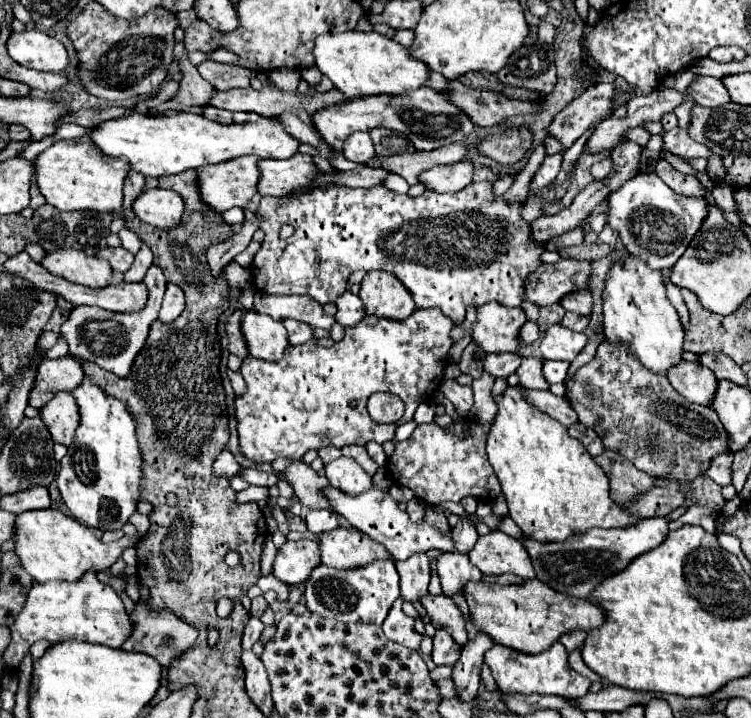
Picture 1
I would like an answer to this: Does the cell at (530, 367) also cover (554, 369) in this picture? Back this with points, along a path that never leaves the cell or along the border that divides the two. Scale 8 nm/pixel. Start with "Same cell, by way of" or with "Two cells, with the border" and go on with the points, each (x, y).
Two cells, with the border (544, 360), (543, 374), (545, 375), (545, 378), (547, 379), (547, 382), (549, 382), (550, 385)

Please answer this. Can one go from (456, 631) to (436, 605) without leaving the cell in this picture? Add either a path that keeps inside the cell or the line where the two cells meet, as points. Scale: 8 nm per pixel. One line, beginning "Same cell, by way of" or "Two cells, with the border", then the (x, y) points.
Same cell, by way of (447, 619)

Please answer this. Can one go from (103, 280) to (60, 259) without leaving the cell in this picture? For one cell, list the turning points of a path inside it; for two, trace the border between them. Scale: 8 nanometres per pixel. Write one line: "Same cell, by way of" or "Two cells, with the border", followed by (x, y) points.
Same cell, by way of (82, 267)

